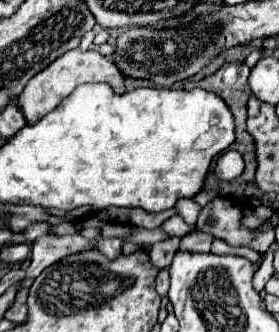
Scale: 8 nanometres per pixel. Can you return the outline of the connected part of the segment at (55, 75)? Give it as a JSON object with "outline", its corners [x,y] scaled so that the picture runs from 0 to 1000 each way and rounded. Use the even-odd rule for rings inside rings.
{"outline":[[[258,151],[201,175],[186,199],[158,205],[143,223],[129,223],[129,235],[115,235],[115,247],[100,247],[100,259],[72,283],[72,331],[86,331],[86,349],[100,355],[100,367],[122,373],[151,361],[172,337],[186,337],[237,289],[251,289],[272,259],[308,253],[308,247],[380,247],[401,265],[416,265],[416,283],[452,277],[444,223],[423,211],[423,199],[409,199],[401,181],[366,169],[351,151],[308,151],[308,157]]]}

